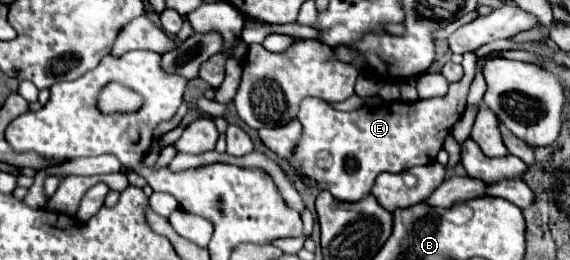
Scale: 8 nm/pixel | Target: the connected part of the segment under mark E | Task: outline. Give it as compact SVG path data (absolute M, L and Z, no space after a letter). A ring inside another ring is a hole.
M476 53L464 55L462 81L450 83L448 93L442 97L418 99L414 103L380 103L350 113L336 111L322 99L306 97L298 111L304 135L290 163L296 171L316 181L318 189L330 191L340 201L360 201L370 193L378 173L400 173L414 165L428 165L436 161L444 139L466 109L466 95L476 73L476 59Z

